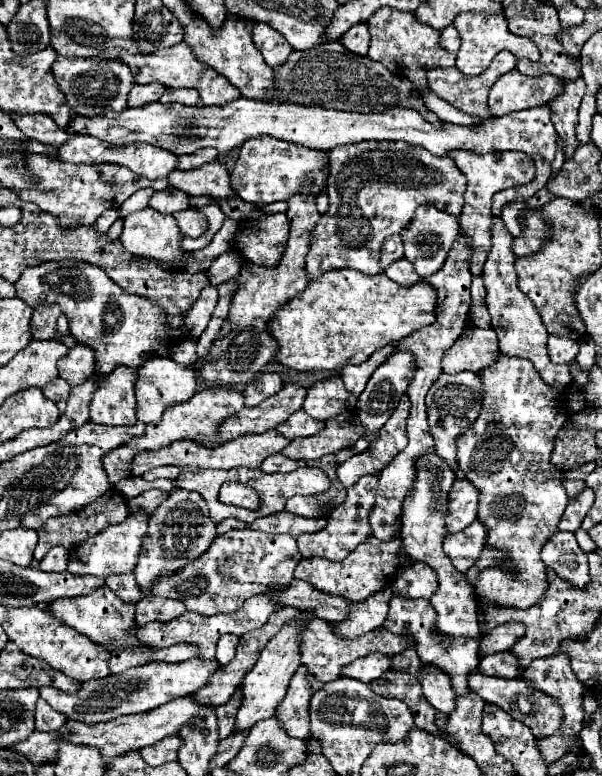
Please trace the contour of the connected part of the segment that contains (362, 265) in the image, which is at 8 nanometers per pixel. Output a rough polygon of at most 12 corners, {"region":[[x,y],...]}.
{"region":[[401,141],[331,149],[307,279],[381,273],[421,205],[459,215],[465,175]]}

